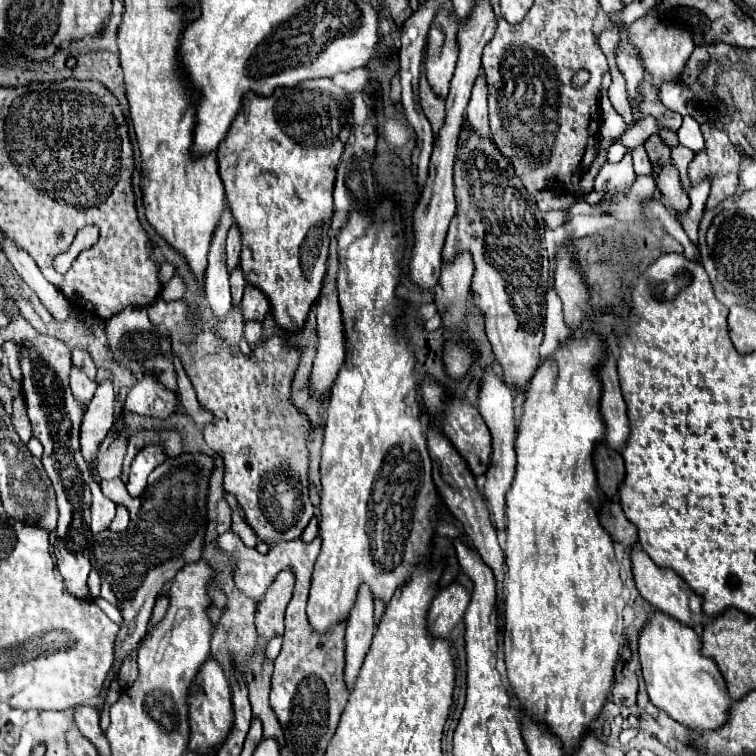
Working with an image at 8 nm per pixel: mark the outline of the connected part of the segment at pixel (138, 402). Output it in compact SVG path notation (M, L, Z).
M145 375L133 389L129 389L121 415L139 415L139 417L157 417L167 419L177 405L175 393L161 387L153 375Z

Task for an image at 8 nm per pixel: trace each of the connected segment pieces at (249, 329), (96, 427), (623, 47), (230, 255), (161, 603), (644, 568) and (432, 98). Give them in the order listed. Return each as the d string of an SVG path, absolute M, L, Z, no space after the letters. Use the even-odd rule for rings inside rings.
M249 321L249 323L243 327L243 337L247 339L249 347L253 349L253 347L259 343L259 339L261 339L261 325L255 323L255 321Z
M103 381L93 401L87 405L83 423L81 423L81 453L91 471L91 477L99 481L97 473L97 451L107 433L113 429L113 411L115 411L115 391L111 381Z
M623 33L623 41L617 47L617 67L627 79L627 93L629 93L629 97L637 101L639 99L637 85L645 77L645 69L641 67L641 59L633 51L633 47L629 45L629 39L627 39L625 33Z
M231 225L229 235L227 235L227 265L229 265L229 273L233 271L233 267L239 265L239 251L241 251L241 237L239 237L239 229L237 225Z
M163 593L163 595L159 595L159 597L157 597L157 603L155 603L155 607L153 607L153 617L151 617L151 621L153 621L153 623L161 621L161 615L165 615L167 605L169 605L167 595L165 595L165 593Z
M631 549L629 555L631 555L631 569L633 569L633 579L635 579L637 591L645 601L649 601L659 611L671 615L673 619L679 619L683 625L697 627L703 621L701 599L687 587L687 583L683 579L679 579L675 575L673 569L665 569L665 567L655 565L653 559L641 549Z
M421 67L421 77L419 77L419 103L437 137L439 129L445 125L445 99L441 95L437 97L437 93L431 91L431 85L427 83L425 67Z

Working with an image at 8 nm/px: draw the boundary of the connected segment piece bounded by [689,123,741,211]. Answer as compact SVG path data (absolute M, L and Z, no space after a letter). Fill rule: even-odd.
M703 123L701 125L701 133L705 137L705 149L695 153L693 161L689 163L689 179L693 186L699 185L705 179L711 181L711 193L709 193L709 199L707 199L707 205L705 205L705 211L709 211L715 205L719 205L723 199L735 195L737 185L739 185L741 155L737 153L735 145L729 141L727 133L721 127L717 127L715 123Z

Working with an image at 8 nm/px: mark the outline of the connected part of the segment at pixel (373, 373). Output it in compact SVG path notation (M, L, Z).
M385 201L377 209L377 219L371 221L365 213L351 213L347 225L341 229L339 235L339 275L337 275L337 289L339 289L339 303L341 303L341 313L345 321L345 335L347 335L347 357L345 363L337 375L331 401L327 407L327 423L325 423L325 441L321 447L321 501L319 501L319 537L321 537L321 553L315 563L313 579L311 579L311 591L309 591L309 601L307 601L307 619L313 631L317 633L327 633L333 629L333 625L345 623L349 617L349 611L353 609L353 603L357 601L357 591L361 585L367 585L373 599L381 599L385 605L397 591L397 587L403 587L407 579L413 575L419 563L425 563L429 557L431 541L435 535L435 523L437 523L437 489L431 477L431 459L427 453L427 441L425 441L425 429L427 429L427 419L421 413L421 401L417 395L417 377L413 373L413 353L409 351L405 343L405 335L395 333L395 321L403 311L403 303L395 297L395 287L399 283L399 259L403 253L403 237L393 231L393 223L389 219L389 207L391 201Z

